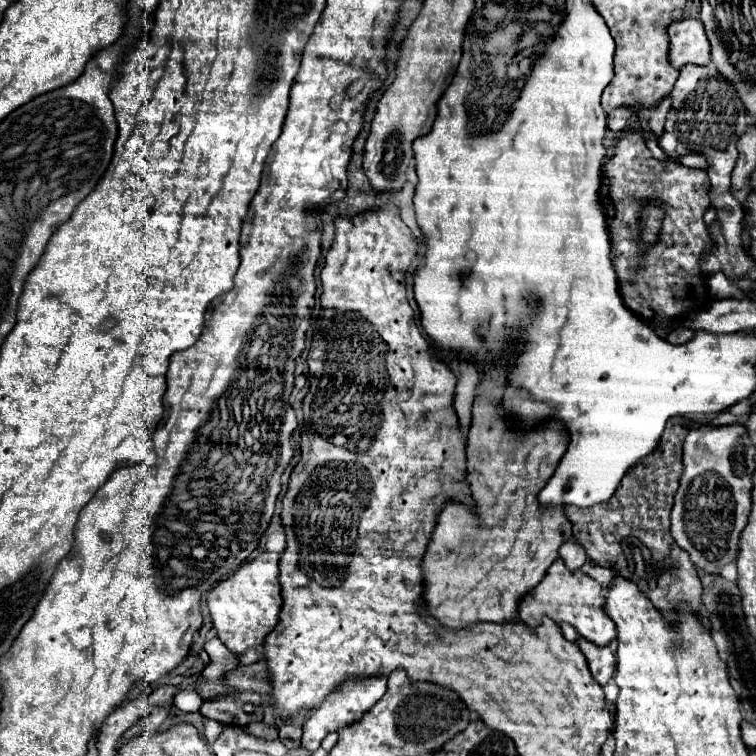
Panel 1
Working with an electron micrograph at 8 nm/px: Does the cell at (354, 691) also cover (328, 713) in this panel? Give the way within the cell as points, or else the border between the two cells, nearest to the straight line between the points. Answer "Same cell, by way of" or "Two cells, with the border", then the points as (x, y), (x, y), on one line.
Same cell, by way of (345, 703)

